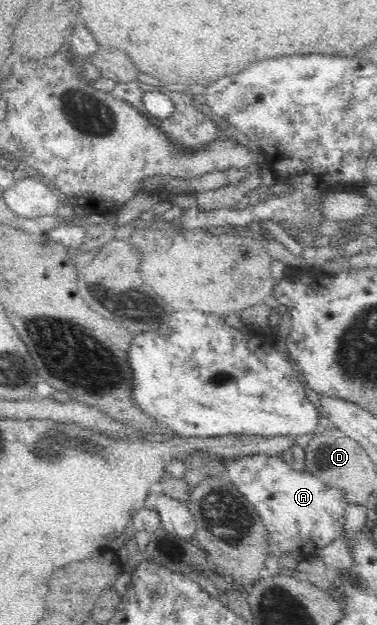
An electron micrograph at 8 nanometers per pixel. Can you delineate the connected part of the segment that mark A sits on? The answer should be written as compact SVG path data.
M256 454L226 462L226 477L256 509L268 537L268 554L294 553L308 545L308 555L330 545L344 530L344 515L349 503L342 490L329 486L309 472L295 471L281 455Z

